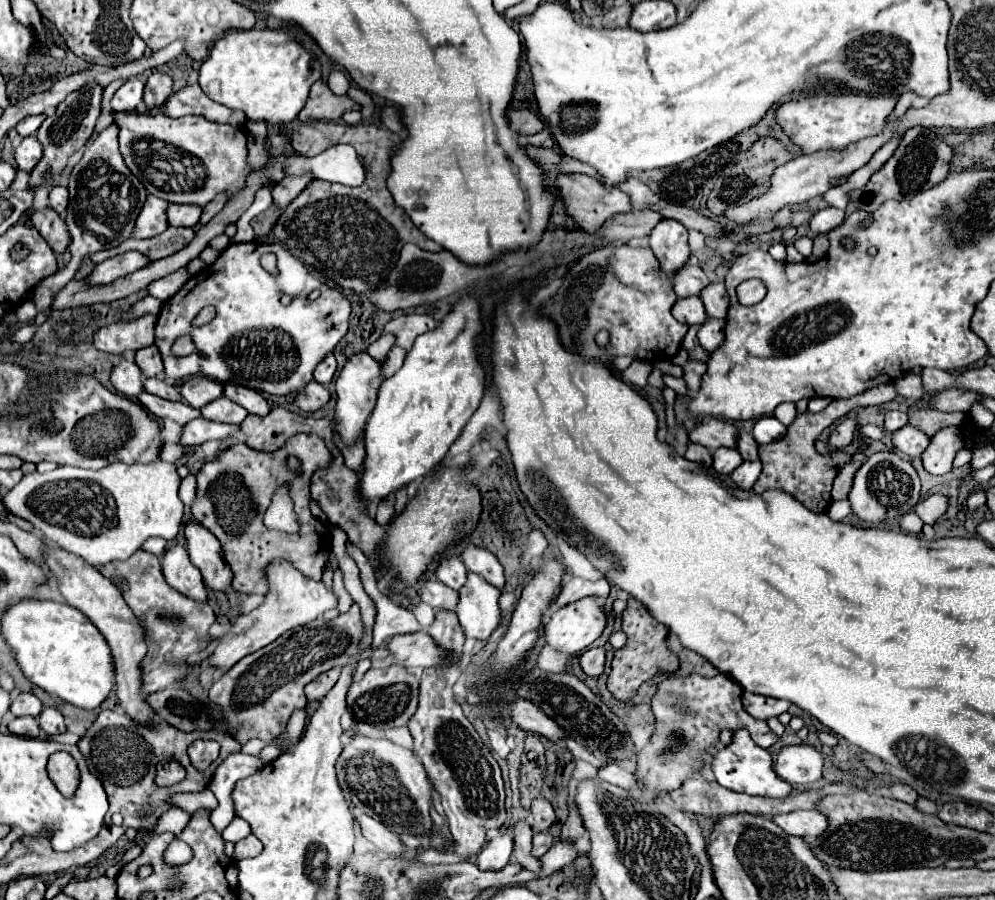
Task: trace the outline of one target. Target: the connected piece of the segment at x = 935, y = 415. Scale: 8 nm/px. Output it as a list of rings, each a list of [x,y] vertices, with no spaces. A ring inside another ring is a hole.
[[[922,408],[908,410],[908,416],[910,416],[910,424],[914,428],[918,426],[918,430],[928,434],[928,438],[932,438],[938,430],[942,430],[946,426],[960,426],[966,418],[966,414],[960,414],[960,412],[944,414],[938,410],[922,410]]]

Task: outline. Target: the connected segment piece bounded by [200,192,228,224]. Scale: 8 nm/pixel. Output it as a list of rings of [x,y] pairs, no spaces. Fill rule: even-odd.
[[[222,192],[222,194],[218,194],[210,204],[206,204],[206,206],[204,206],[204,212],[202,212],[202,218],[200,218],[200,224],[210,222],[210,220],[224,208],[226,202],[228,202],[228,196]]]

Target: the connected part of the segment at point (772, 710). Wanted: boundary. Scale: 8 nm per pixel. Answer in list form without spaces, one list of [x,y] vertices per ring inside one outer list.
[[[752,692],[742,694],[742,704],[744,704],[746,712],[750,712],[750,716],[764,718],[764,720],[768,720],[772,716],[780,716],[782,712],[786,712],[790,708],[788,700],[760,696],[760,694],[752,694]]]

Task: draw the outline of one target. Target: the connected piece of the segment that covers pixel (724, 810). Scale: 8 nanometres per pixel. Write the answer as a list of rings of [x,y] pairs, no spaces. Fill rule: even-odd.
[[[694,776],[690,778],[690,782],[686,782],[686,786],[682,786],[682,790],[674,790],[674,794],[670,794],[670,798],[684,806],[686,812],[692,814],[708,814],[708,816],[720,816],[720,814],[758,814],[758,816],[776,816],[776,814],[784,814],[784,812],[794,812],[794,810],[808,810],[814,808],[814,804],[818,802],[818,798],[822,798],[822,794],[818,792],[808,792],[808,794],[794,794],[788,800],[772,800],[772,798],[764,798],[764,796],[748,796],[742,792],[730,792],[728,788],[720,786],[716,780],[706,780],[702,776]]]

